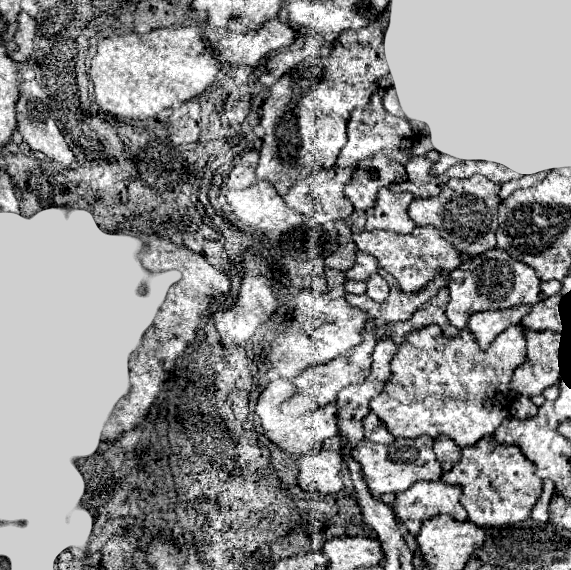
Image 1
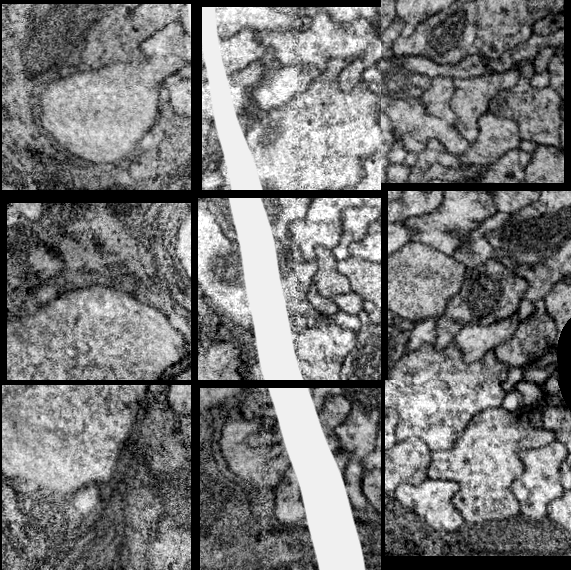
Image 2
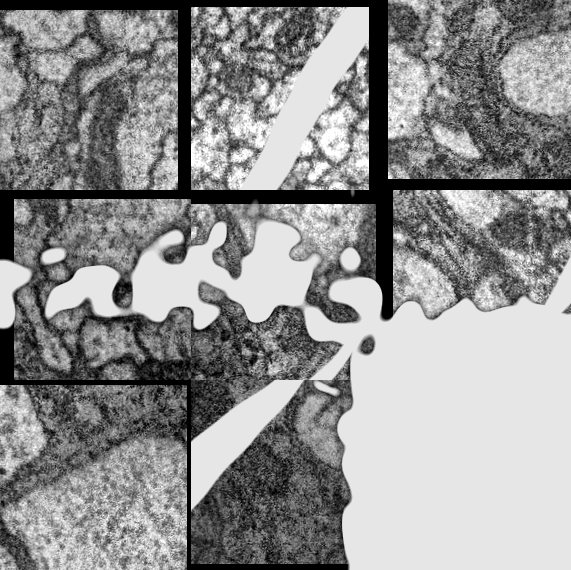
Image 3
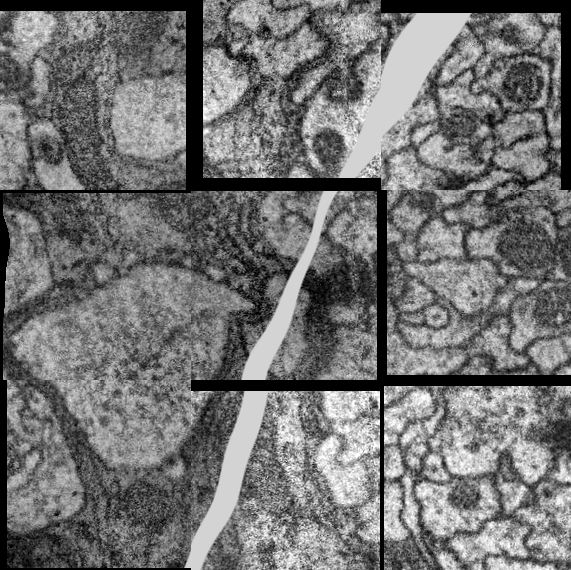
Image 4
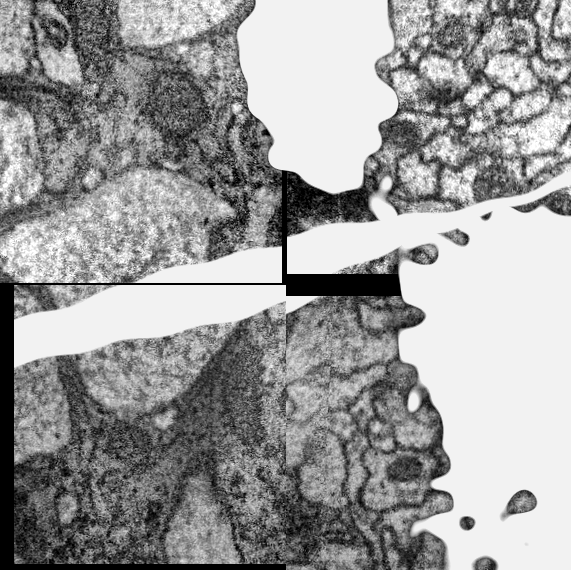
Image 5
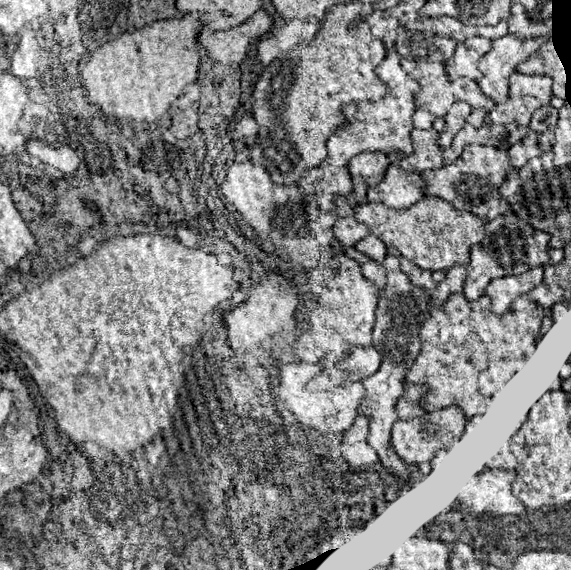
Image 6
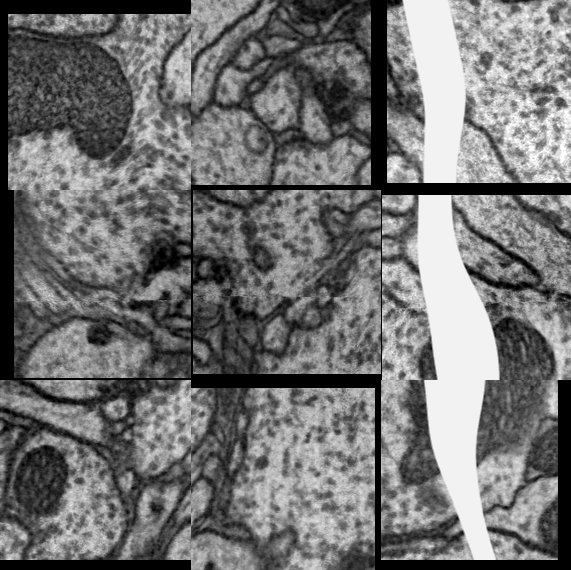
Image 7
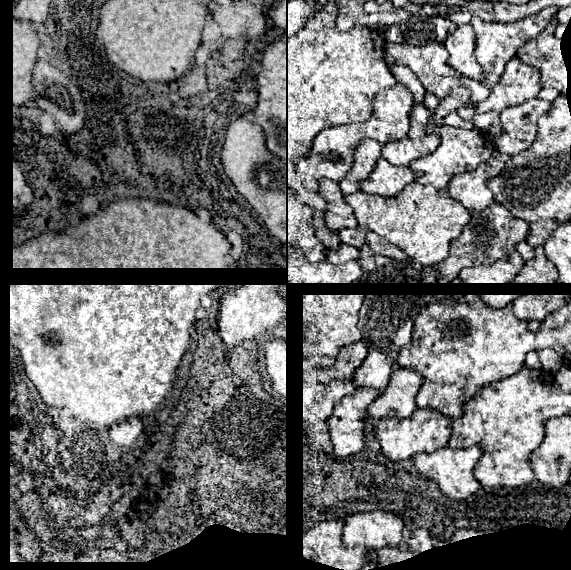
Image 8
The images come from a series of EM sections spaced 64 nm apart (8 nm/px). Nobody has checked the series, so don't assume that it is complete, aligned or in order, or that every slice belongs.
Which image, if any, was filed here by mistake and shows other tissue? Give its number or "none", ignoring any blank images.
7

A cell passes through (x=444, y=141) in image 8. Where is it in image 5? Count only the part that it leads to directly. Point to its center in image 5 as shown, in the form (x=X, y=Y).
(x=494, y=192)

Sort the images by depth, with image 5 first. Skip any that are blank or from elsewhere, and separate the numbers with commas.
5, 4, 1, 3, 6, 2, 8

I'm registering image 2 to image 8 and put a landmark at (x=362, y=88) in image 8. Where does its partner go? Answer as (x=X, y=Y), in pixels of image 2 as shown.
(x=362, y=154)

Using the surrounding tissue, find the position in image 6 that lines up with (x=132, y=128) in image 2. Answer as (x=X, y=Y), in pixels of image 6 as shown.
(x=175, y=87)

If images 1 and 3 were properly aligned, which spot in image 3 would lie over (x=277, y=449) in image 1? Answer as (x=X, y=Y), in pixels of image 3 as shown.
(x=314, y=465)

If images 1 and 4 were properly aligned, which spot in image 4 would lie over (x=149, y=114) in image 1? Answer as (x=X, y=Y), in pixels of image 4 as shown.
(x=169, y=158)

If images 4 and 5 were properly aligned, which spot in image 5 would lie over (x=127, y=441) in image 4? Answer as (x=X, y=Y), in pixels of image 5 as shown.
(x=122, y=393)

